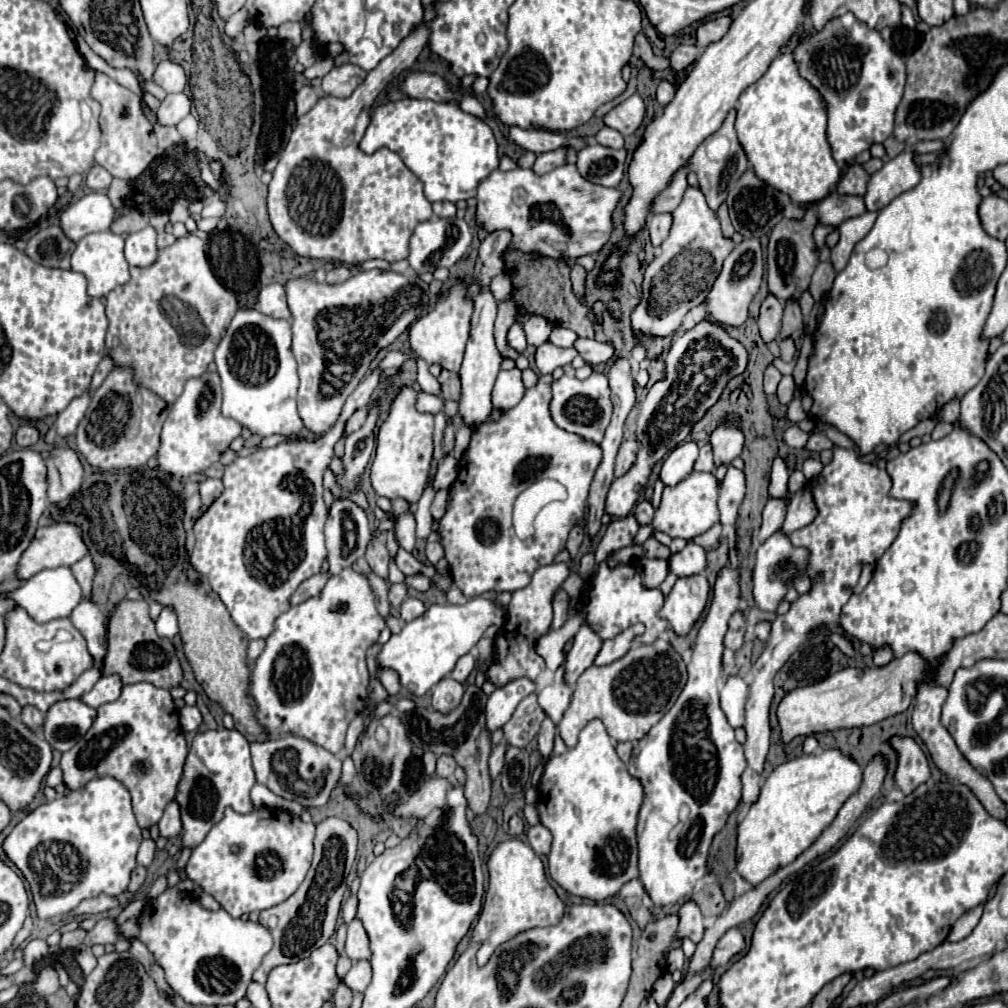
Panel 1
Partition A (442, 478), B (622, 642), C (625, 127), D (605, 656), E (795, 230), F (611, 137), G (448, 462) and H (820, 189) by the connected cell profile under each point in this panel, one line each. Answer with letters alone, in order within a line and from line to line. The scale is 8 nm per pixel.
A G
B D
C
E
F
H

